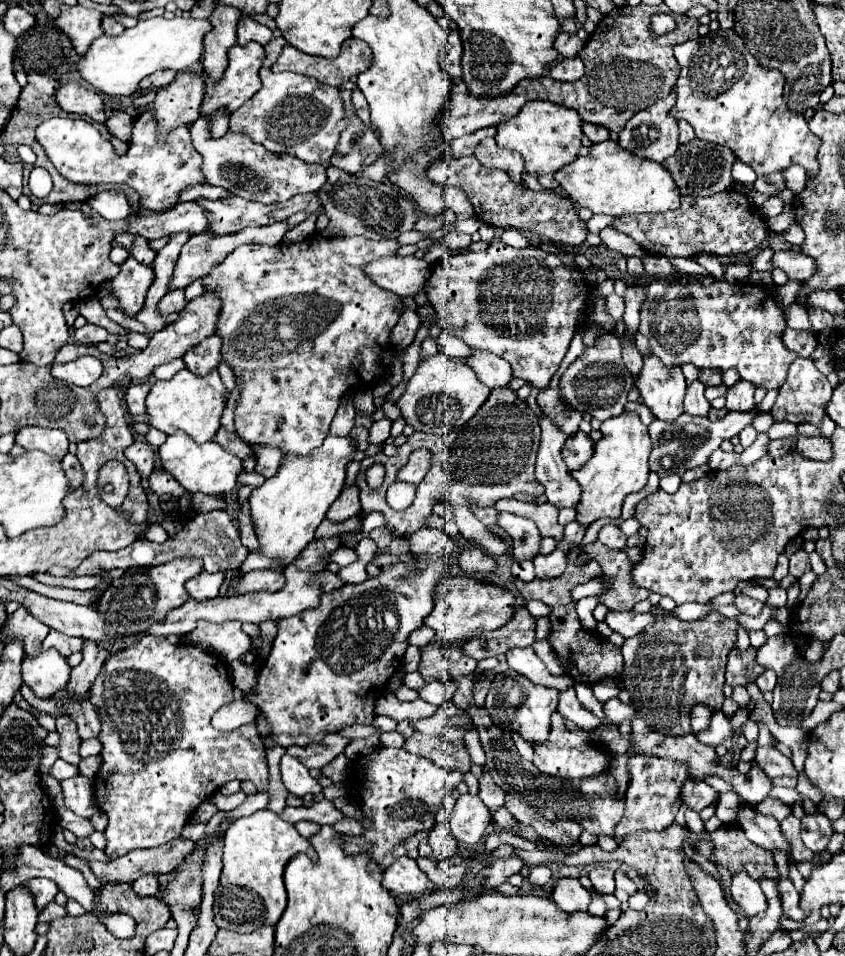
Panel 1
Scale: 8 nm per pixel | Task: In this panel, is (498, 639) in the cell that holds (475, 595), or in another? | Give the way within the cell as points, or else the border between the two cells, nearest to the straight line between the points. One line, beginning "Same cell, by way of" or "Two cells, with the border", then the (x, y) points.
Two cells, with the border (479, 661), (463, 654), (463, 644), (471, 638), (478, 637), (480, 634), (502, 628), (514, 616), (516, 609)

